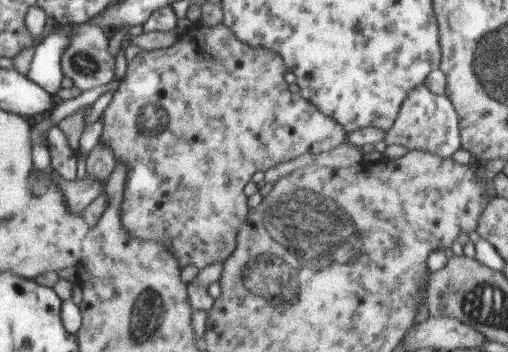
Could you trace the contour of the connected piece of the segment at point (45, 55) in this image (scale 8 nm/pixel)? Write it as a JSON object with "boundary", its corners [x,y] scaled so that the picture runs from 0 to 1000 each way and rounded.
{"boundary":[[[124,80],[96,94],[75,116],[73,148],[61,182],[55,219],[110,276],[124,247],[126,199],[122,190],[124,153],[140,125],[144,85]]]}

